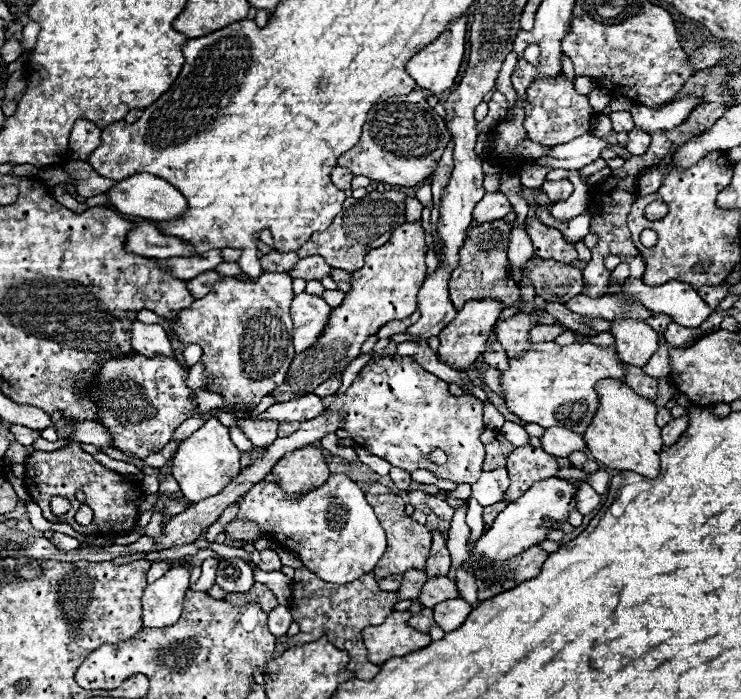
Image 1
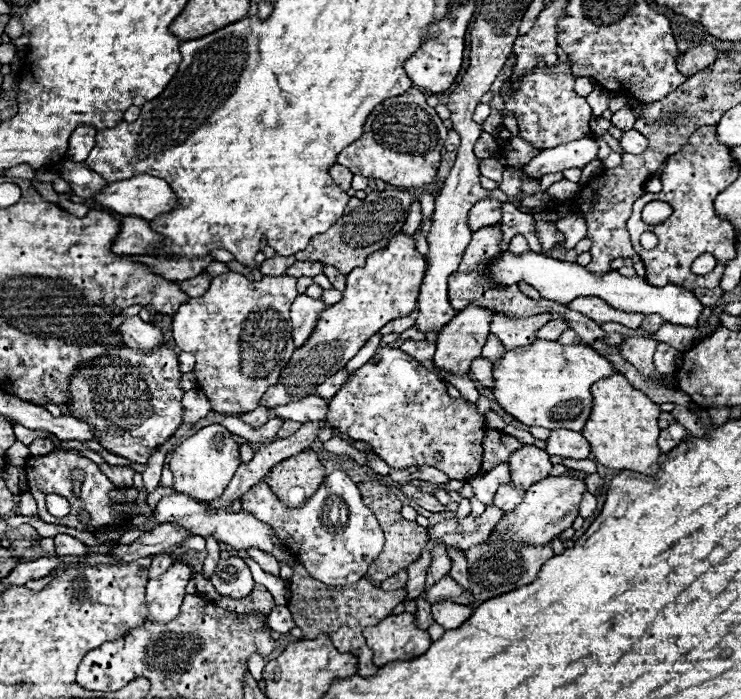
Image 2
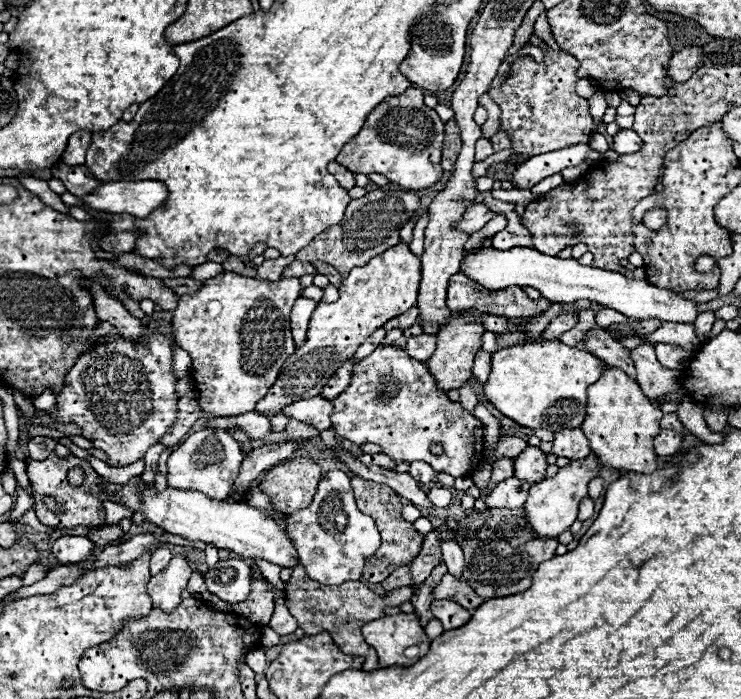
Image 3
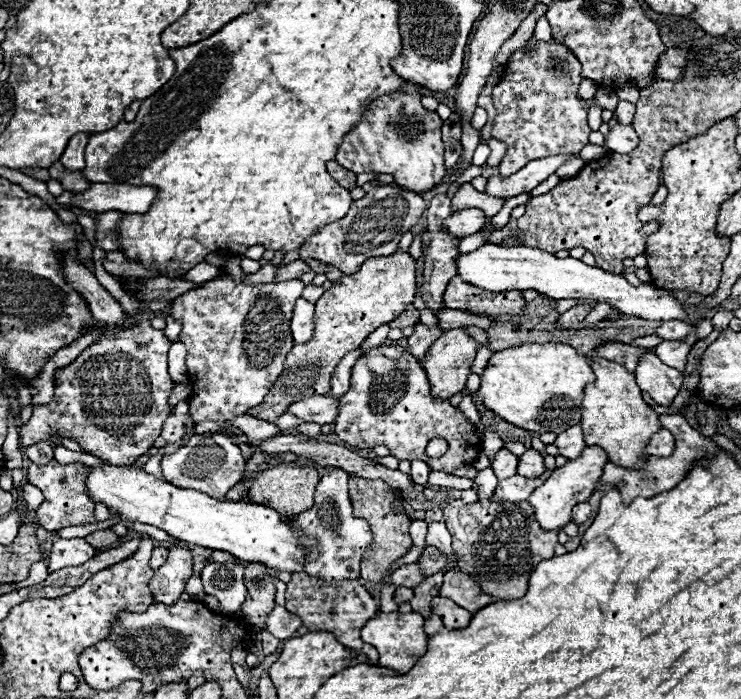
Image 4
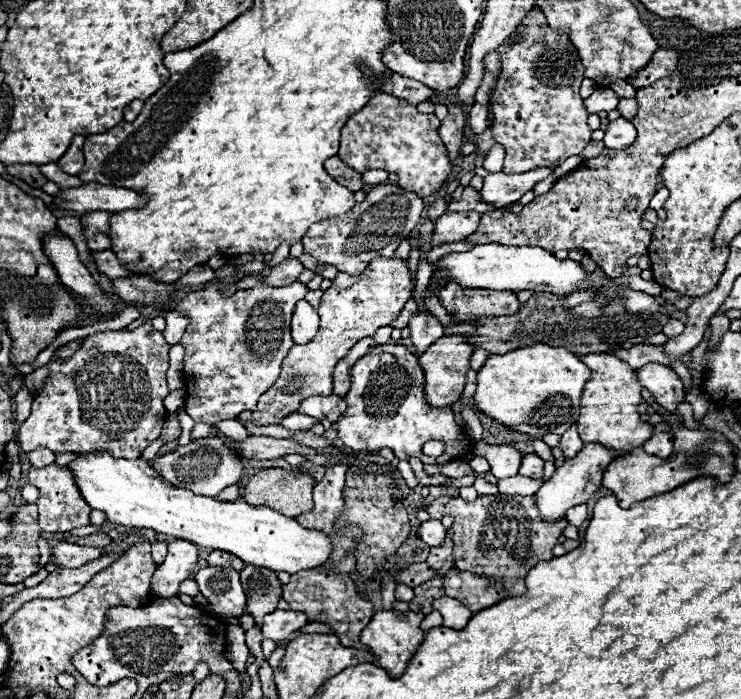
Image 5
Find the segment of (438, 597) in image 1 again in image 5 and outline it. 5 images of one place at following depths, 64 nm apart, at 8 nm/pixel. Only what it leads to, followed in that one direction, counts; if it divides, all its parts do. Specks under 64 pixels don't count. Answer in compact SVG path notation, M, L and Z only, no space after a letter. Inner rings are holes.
M452 568L444 576L444 592L450 598L456 598L466 608L470 608L472 612L490 608L506 598L498 584L492 586L486 578L472 576L468 572L458 572L456 568Z

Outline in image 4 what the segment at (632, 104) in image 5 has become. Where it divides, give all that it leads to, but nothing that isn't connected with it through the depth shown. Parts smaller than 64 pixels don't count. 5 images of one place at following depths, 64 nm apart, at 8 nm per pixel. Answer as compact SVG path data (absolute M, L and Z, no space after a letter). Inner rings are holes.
M620 100L618 102L618 108L616 108L616 120L620 124L630 124L632 118L634 118L634 112L636 112L636 106L632 102L626 102L626 100Z

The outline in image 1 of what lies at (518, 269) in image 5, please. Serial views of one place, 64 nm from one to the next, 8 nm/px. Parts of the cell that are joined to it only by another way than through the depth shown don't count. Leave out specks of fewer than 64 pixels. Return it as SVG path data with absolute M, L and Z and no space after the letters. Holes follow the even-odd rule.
M530 260L524 268L538 296L546 302L568 302L570 298L582 294L582 272L570 264L556 260ZM628 278L624 280L622 284L614 284L614 286L608 286L608 294L624 294L626 298L636 298L640 300L648 310L652 312L662 312L662 314L668 314L672 316L672 320L676 324L682 324L686 328L698 328L704 320L708 320L708 316L716 310L716 308L710 308L698 294L696 290L686 284L686 282L666 282L666 284L660 284L660 286L646 286L642 284L640 278Z

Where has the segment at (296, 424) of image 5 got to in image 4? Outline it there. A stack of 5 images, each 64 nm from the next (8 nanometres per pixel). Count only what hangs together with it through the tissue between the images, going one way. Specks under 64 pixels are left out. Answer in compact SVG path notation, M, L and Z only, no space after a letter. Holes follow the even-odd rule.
M282 414L280 418L276 418L276 422L274 422L280 430L292 430L292 428L296 428L298 424L302 424L302 420L300 418L292 418L292 414Z

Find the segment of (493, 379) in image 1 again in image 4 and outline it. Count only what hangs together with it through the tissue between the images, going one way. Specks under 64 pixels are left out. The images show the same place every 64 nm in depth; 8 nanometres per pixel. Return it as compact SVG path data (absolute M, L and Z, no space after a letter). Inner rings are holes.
M482 346L482 348L478 350L478 354L476 354L474 364L472 364L472 372L474 372L474 374L478 374L478 376L482 376L482 374L484 374L484 370L486 370L486 366L488 366L490 356L492 356L492 352L490 352L488 348L484 348L484 346Z

